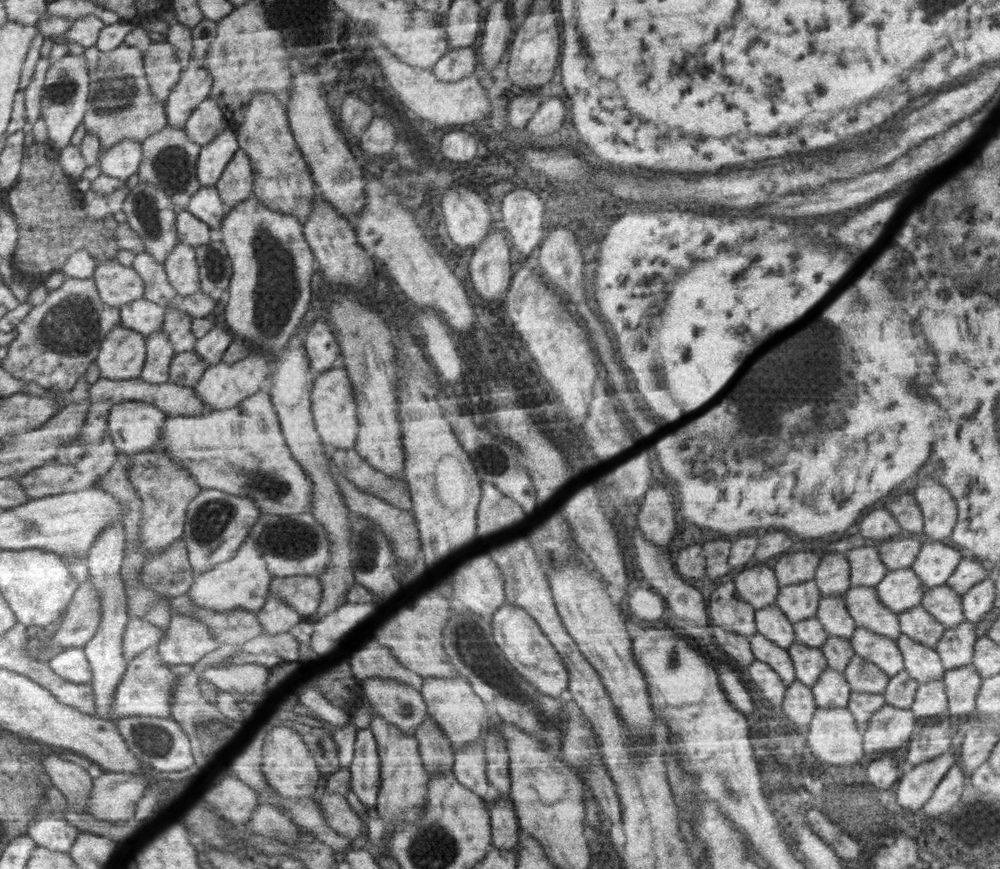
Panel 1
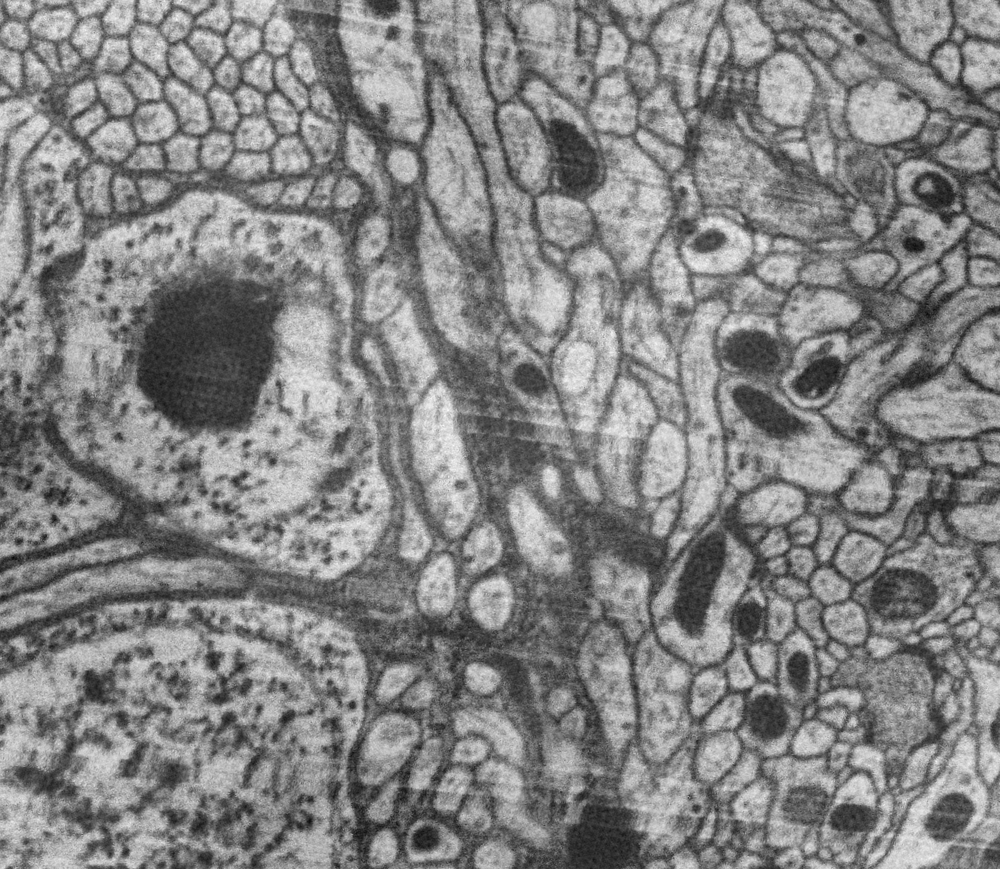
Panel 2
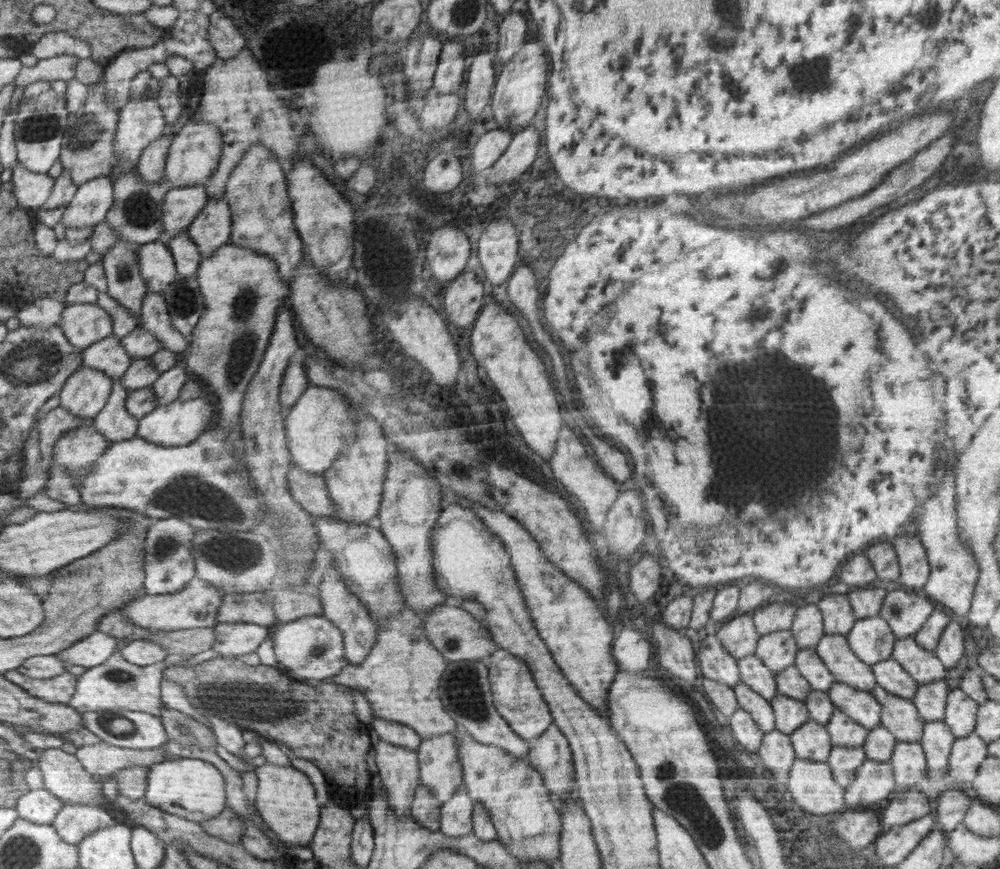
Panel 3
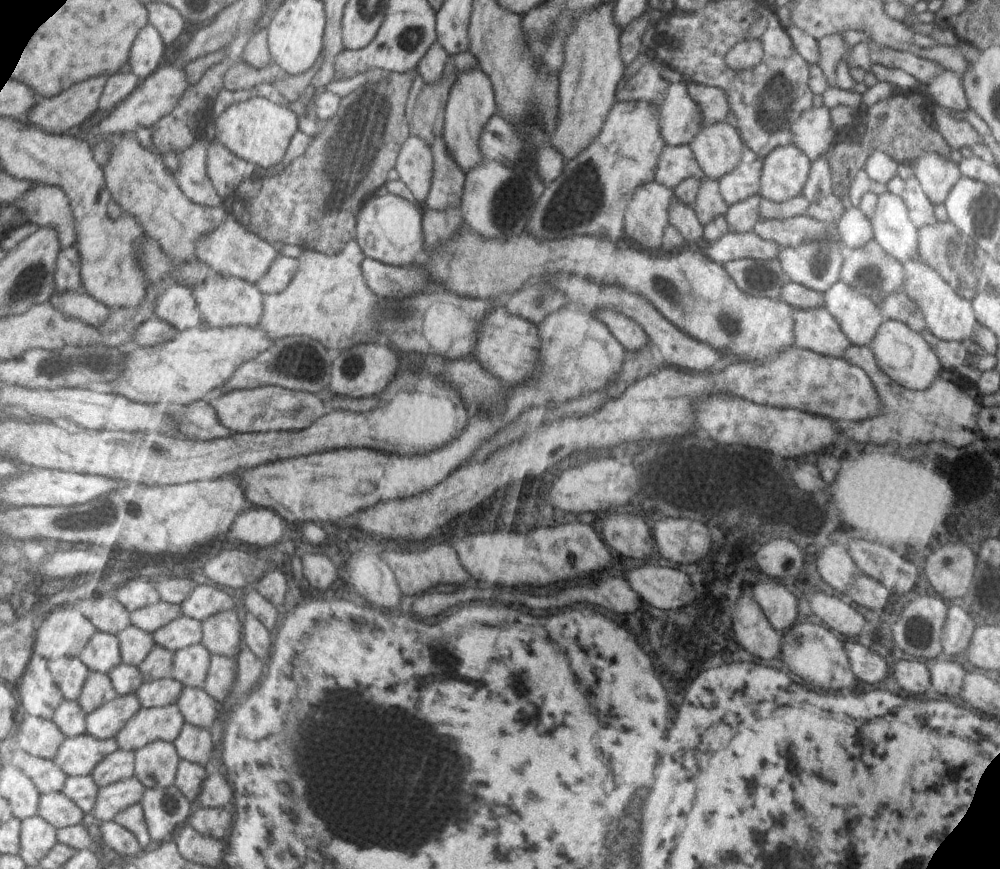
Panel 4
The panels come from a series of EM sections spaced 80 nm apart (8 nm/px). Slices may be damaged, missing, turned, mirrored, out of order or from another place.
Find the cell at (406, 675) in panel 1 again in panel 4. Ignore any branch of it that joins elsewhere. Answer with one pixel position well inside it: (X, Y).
(283, 267)

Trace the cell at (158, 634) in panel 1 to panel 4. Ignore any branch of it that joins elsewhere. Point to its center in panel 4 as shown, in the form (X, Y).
(451, 22)

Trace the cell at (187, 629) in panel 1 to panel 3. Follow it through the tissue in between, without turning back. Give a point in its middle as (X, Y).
(142, 653)

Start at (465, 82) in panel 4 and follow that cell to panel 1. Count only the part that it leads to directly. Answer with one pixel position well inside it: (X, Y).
(244, 584)

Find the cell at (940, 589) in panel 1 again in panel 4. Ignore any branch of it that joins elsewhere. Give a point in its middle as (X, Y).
(111, 799)

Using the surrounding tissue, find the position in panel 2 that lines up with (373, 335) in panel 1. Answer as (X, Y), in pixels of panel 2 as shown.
(613, 522)

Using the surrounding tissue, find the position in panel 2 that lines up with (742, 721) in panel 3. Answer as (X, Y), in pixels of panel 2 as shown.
(305, 69)

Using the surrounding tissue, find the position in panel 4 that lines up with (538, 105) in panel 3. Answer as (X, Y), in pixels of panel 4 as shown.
(795, 669)

